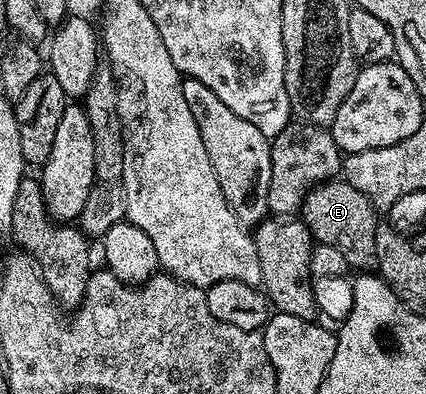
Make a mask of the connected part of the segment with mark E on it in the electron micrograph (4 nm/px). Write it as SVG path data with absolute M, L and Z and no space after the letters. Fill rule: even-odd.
M327 181L312 187L306 194L302 200L300 219L319 244L340 249L351 268L370 269L376 263L376 233L380 226L378 215L368 197L364 197L358 189L352 189L350 183Z

